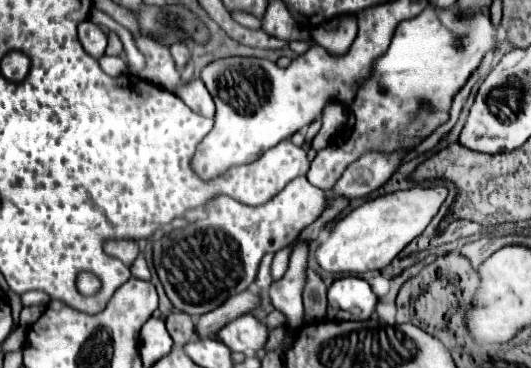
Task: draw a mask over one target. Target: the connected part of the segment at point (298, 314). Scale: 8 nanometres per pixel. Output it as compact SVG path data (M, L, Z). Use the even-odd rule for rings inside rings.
M284 276L270 286L270 298L276 310L286 314L288 326L300 328L304 324L304 306L302 306L304 278Z

